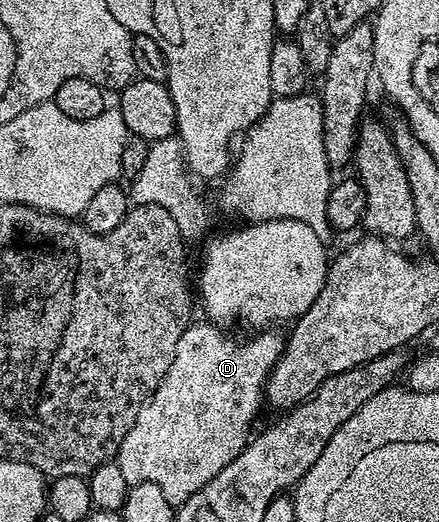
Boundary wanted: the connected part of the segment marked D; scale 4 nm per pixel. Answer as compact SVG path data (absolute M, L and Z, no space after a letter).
M203 323L189 324L182 338L178 338L178 350L174 350L174 362L170 362L166 378L138 410L138 418L134 418L134 426L130 426L114 461L130 486L154 482L174 506L186 502L190 494L198 494L206 482L238 458L253 435L252 423L260 407L265 407L268 376L275 372L278 358L284 354L285 337L276 333L279 331L260 330L239 344L224 333L227 331L223 327Z

